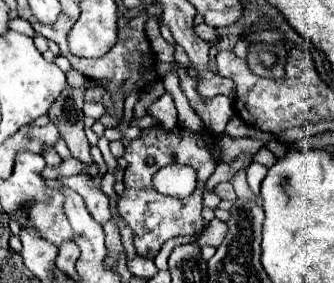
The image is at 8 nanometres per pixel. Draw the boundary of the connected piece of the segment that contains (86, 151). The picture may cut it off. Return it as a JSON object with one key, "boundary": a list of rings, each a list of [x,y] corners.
{"boundary":[[[88,80],[84,88],[66,88],[60,92],[56,102],[48,110],[50,122],[56,124],[60,130],[66,146],[84,164],[92,164],[90,156],[90,144],[84,134],[84,114],[82,114],[82,104],[84,104],[84,92],[88,86],[98,86],[98,82]]]}

